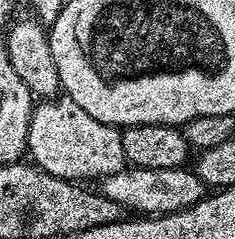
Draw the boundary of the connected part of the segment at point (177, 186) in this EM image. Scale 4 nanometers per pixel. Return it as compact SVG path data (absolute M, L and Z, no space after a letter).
M125 166L120 171L111 171L101 176L100 190L108 201L116 201L130 213L142 217L171 215L180 209L192 206L205 199L208 188L193 169L173 167L172 169L144 169L143 167Z

